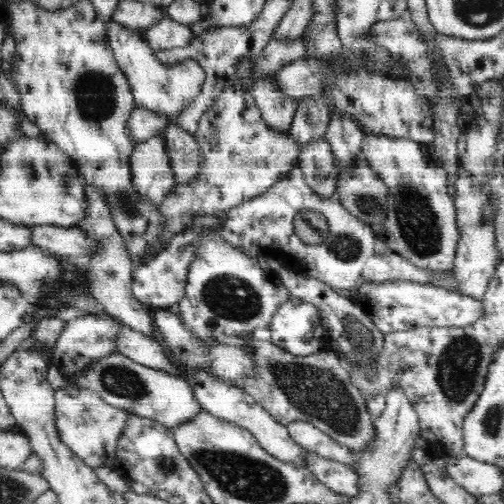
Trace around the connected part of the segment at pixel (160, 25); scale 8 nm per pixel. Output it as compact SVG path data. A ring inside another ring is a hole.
M169 17L140 31L142 38L154 52L190 46L195 37L189 25L180 24Z

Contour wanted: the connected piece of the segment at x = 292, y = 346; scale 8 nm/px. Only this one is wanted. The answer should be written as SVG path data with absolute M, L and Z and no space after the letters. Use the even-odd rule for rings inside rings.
M291 296L282 302L271 316L268 328L272 342L294 356L308 356L315 352L331 350L333 338L323 329L322 316L318 307L302 299Z

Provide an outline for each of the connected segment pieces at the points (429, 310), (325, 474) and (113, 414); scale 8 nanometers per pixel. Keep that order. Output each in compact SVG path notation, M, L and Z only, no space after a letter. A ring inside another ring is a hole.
M410 281L364 283L360 286L358 301L367 315L376 322L377 328L383 335L405 332L420 326L466 327L474 325L474 322L483 315L482 300L474 300L457 290L450 291L438 285Z
M306 449L307 469L332 492L352 500L360 494L360 479L354 469L342 462L328 460Z
M67 383L64 388L55 390L54 425L57 436L90 468L98 466L117 468L115 448L129 416L125 410L106 404L99 394L89 388Z

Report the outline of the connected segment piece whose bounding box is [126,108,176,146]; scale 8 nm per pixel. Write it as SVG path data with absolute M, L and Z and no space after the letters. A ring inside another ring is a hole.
M135 108L130 114L130 118L128 118L126 129L129 132L131 142L134 142L135 146L140 142L146 142L148 138L159 136L164 129L174 124L176 123L170 121L164 115L146 109Z

